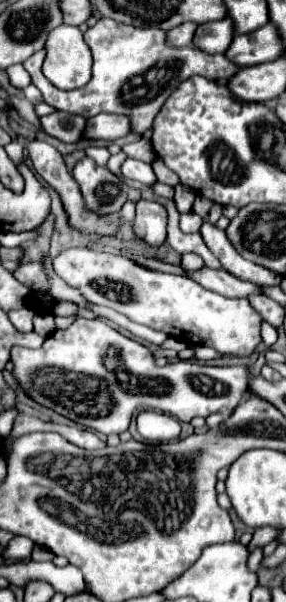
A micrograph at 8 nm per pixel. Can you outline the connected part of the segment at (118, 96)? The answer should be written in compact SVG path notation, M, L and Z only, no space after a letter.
M100 19L94 27L84 33L84 41L92 51L92 79L74 91L62 91L54 87L42 73L42 63L46 51L38 51L30 55L22 65L30 73L32 83L42 91L44 101L58 111L68 111L74 115L82 115L86 119L98 113L118 113L128 115L132 119L132 129L136 135L142 135L152 127L154 117L158 115L164 101L170 93L188 77L202 75L212 81L230 79L238 73L238 65L226 59L226 55L210 55L196 45L190 47L170 47L166 43L166 31L144 29L144 27L126 27L124 23L114 23L114 19Z

